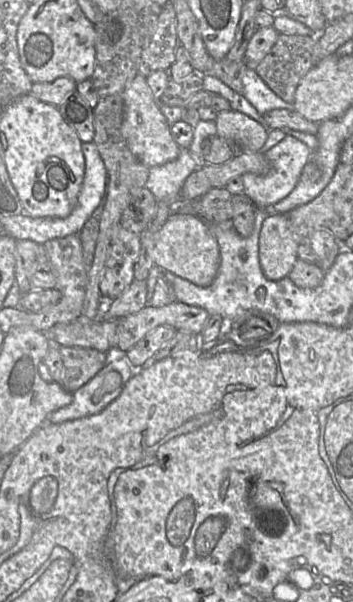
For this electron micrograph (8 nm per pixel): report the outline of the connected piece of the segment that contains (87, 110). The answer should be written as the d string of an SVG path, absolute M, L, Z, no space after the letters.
M78 93L70 95L57 109L82 143L93 141L95 134L93 108L82 96Z

